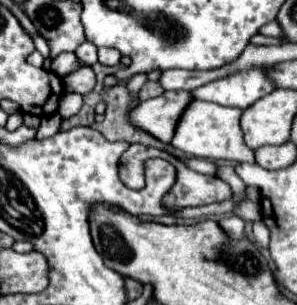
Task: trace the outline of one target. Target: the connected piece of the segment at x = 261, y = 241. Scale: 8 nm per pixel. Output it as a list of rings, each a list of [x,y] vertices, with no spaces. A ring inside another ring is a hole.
[[[254,222],[254,226],[252,226],[252,232],[254,232],[254,238],[256,238],[258,246],[260,246],[260,248],[264,248],[264,250],[268,250],[268,242],[270,242],[268,228],[266,228],[264,224],[260,224],[260,222]]]

